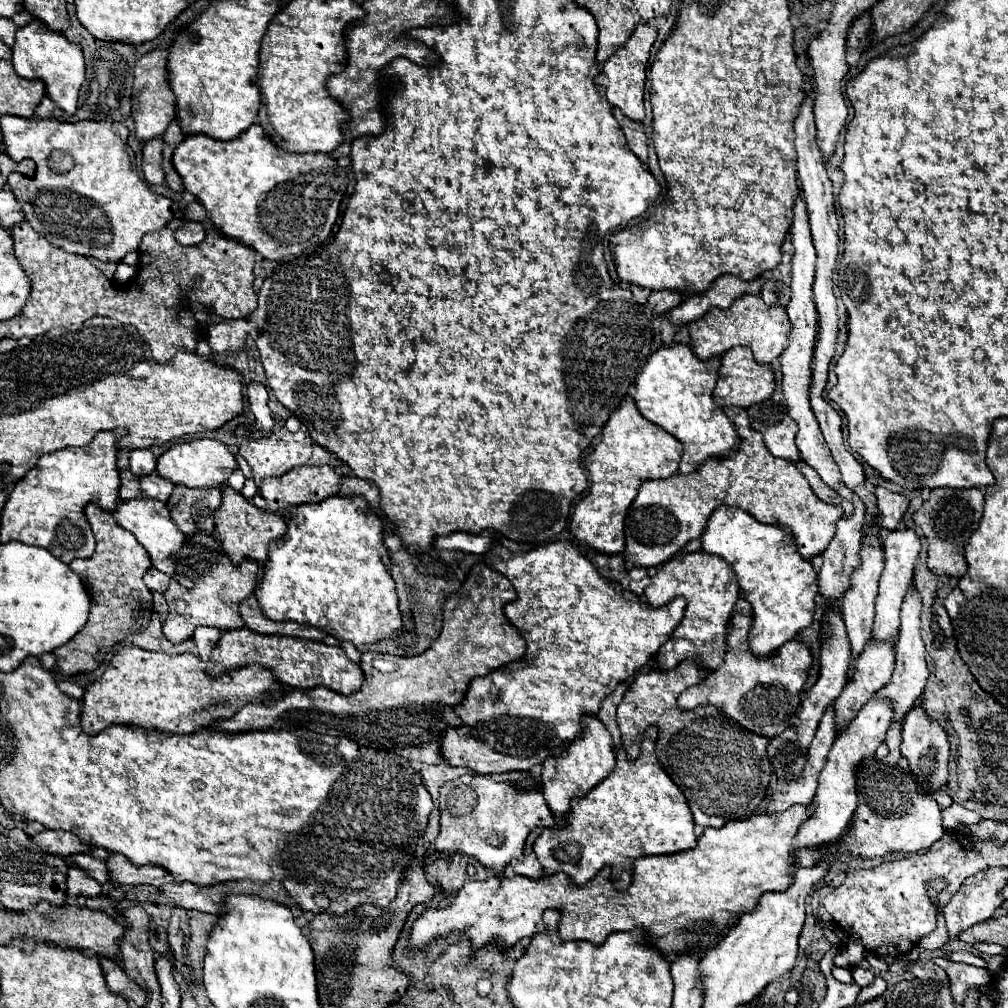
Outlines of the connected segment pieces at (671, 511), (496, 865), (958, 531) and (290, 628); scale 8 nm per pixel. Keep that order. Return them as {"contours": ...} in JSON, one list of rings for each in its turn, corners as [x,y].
{"contours":[[[[725,408],[741,438],[739,450],[731,458],[709,458],[691,474],[673,474],[665,480],[643,482],[637,498],[625,516],[625,568],[659,566],[675,556],[689,540],[701,536],[711,512],[721,506],[737,506],[759,522],[789,528],[799,554],[811,560],[823,554],[835,536],[835,522],[843,510],[821,502],[807,480],[799,474],[795,462],[775,458],[767,452],[763,438],[749,426],[747,412],[741,408]]],[[[465,774],[447,782],[439,794],[439,810],[441,832],[435,840],[435,848],[469,854],[493,870],[497,878],[503,878],[503,870],[513,858],[523,860],[521,846],[533,828],[557,826],[541,790],[517,792],[507,782],[495,782],[479,774]]],[[[935,488],[931,490],[929,500],[913,514],[913,520],[923,528],[923,534],[929,542],[929,558],[927,564],[935,574],[947,576],[963,576],[967,572],[967,560],[963,554],[963,546],[969,536],[979,526],[983,516],[983,492],[979,488]]],[[[247,596],[239,604],[239,614],[241,614],[245,626],[249,630],[253,630],[253,632],[259,632],[259,634],[293,636],[293,638],[307,638],[307,640],[321,640],[325,636],[325,632],[319,630],[319,628],[311,628],[311,626],[303,626],[303,624],[293,624],[293,622],[267,620],[267,616],[263,616],[263,612],[259,610],[259,604],[257,604],[255,596]]]]}

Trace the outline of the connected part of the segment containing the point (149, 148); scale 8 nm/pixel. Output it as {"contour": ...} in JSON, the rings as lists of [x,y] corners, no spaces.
{"contour":[[[155,138],[143,146],[143,176],[149,184],[161,186],[165,184],[165,174],[161,170],[161,150],[163,150],[163,140]]]}

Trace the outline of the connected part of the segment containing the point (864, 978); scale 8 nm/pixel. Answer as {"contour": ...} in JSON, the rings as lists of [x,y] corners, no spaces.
{"contour":[[[853,968],[853,980],[855,980],[855,984],[859,984],[861,988],[869,986],[869,984],[873,982],[873,978],[875,978],[873,970],[863,970],[863,968]]]}

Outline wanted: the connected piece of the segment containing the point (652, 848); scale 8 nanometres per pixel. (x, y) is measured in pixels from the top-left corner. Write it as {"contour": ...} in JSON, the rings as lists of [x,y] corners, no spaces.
{"contour":[[[645,732],[635,762],[629,762],[625,750],[617,748],[617,764],[611,776],[601,780],[587,796],[571,800],[571,810],[559,830],[541,832],[533,852],[545,874],[563,872],[581,886],[605,866],[611,866],[613,876],[619,878],[637,856],[673,854],[697,846],[691,810],[681,790],[657,762],[653,752],[657,732],[653,734]]]}

